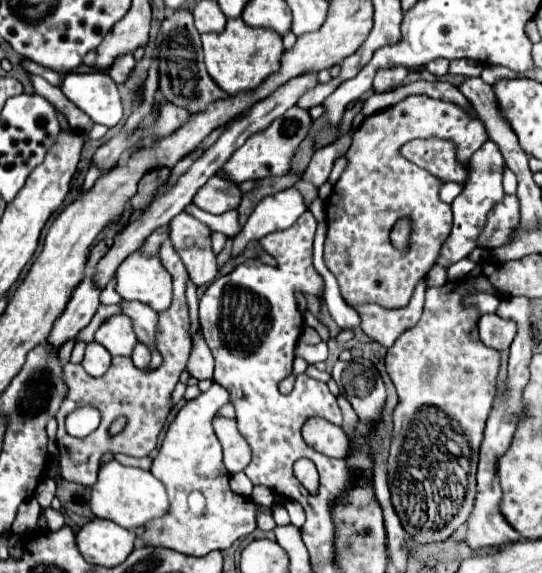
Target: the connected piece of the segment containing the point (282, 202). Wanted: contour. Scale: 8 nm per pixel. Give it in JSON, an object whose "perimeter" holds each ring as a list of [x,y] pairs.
{"perimeter":[[[296,186],[262,198],[244,224],[242,232],[234,238],[232,258],[238,258],[250,240],[260,240],[270,232],[290,228],[306,210],[308,206]]]}

